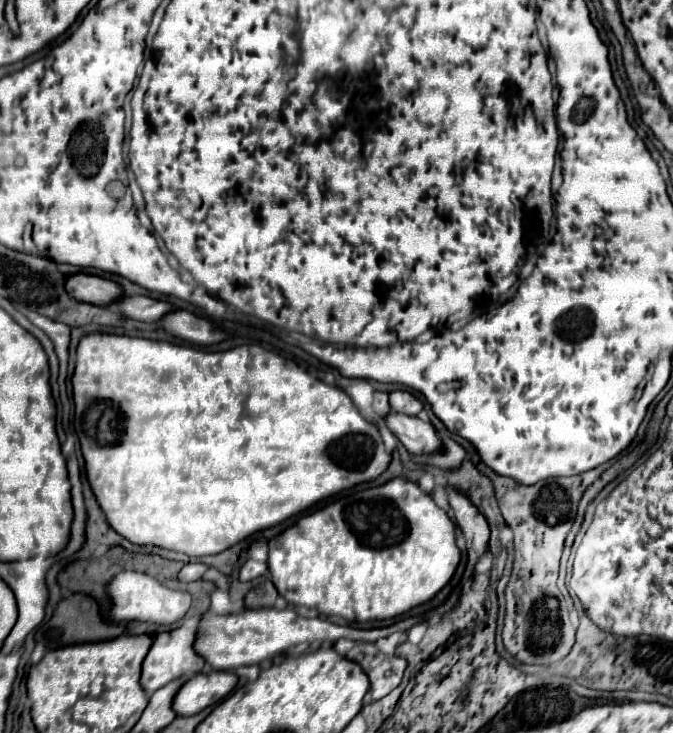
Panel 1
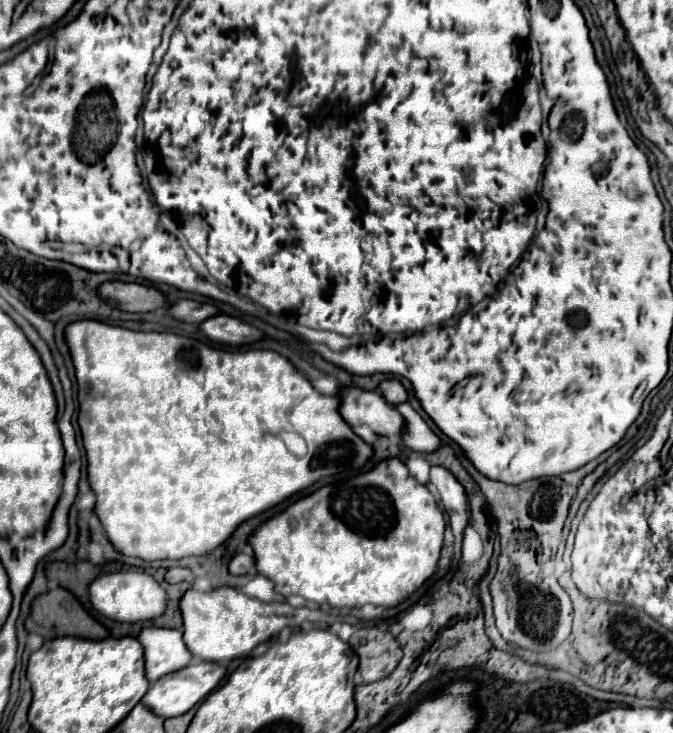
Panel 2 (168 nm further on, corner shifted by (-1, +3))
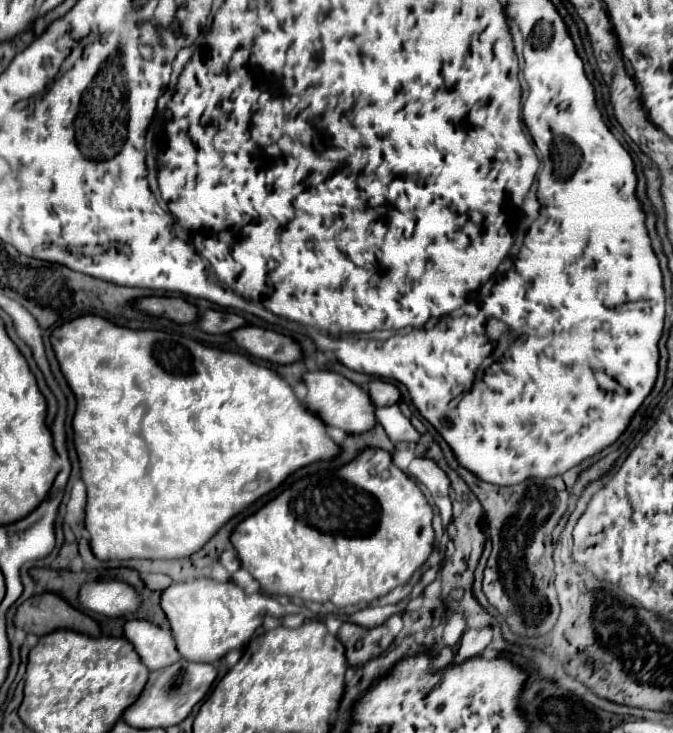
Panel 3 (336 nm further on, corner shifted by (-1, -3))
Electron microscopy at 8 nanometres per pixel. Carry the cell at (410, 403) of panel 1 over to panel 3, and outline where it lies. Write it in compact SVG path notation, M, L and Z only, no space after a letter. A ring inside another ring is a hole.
M372 380L368 384L368 392L370 392L370 398L372 398L372 404L374 406L390 406L390 404L396 404L400 400L400 392L394 384L390 382L384 382L384 380Z

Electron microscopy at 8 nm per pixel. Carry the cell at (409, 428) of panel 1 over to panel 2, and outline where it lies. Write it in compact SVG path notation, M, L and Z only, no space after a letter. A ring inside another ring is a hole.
M360 388L342 390L342 414L350 426L370 426L380 436L402 436L406 430L404 416L376 392Z

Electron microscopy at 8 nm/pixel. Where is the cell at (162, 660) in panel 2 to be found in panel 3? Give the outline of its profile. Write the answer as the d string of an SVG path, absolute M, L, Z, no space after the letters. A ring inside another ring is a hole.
M148 620L126 622L124 636L134 644L148 670L160 670L162 666L170 666L170 662L180 658L172 634Z

